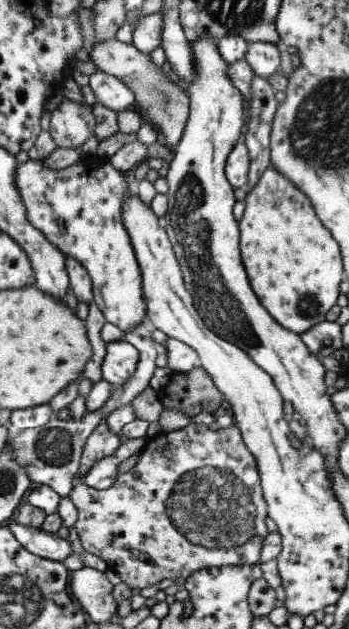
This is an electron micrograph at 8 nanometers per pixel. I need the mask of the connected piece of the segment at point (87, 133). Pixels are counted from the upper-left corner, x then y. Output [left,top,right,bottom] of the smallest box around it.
[49,99,97,148]

